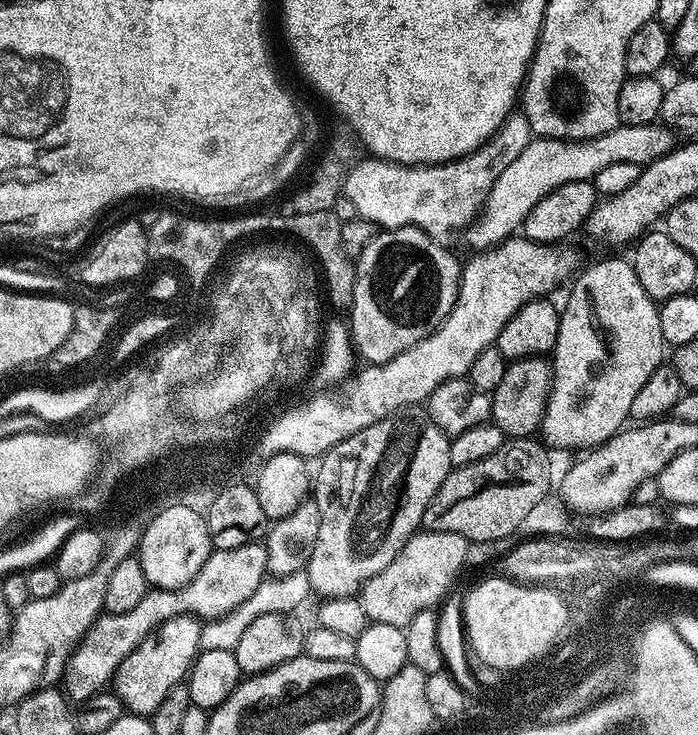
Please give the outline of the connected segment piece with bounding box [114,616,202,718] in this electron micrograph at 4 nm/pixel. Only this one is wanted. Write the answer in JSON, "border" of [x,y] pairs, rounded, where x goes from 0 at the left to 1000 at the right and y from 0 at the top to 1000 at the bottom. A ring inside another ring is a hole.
{"border":[[[251,838],[249,841],[244,841],[236,849],[226,852],[223,859],[216,860],[216,863],[172,902],[163,921],[163,931],[166,929],[166,932],[163,932],[163,940],[168,950],[176,955],[179,965],[182,965],[188,973],[208,977],[216,976],[218,969],[226,966],[232,950],[238,950],[238,944],[244,944],[244,939],[249,939],[249,933],[259,929],[259,927],[268,921],[275,901],[284,891],[288,853],[288,845],[278,838]]]}

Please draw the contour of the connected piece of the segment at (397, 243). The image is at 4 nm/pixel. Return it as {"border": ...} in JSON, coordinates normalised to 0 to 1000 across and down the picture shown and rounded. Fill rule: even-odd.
{"border":[[[557,310],[540,314],[539,321],[519,340],[510,356],[510,407],[501,426],[504,465],[514,488],[527,495],[559,493],[576,476],[605,465],[605,460],[619,456],[645,427],[659,393],[660,355],[653,355],[629,327],[616,324],[602,310]]]}

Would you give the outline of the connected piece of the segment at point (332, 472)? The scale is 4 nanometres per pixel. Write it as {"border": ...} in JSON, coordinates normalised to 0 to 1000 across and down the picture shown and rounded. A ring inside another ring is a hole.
{"border":[[[586,552],[569,561],[566,566],[547,569],[547,574],[536,574],[536,580],[524,580],[524,585],[496,596],[457,622],[458,638],[454,642],[451,638],[450,642],[450,679],[457,701],[456,737],[450,737],[450,748],[444,754],[438,774],[441,790],[454,812],[458,810],[458,814],[466,818],[509,812],[526,789],[536,786],[536,781],[547,781],[547,776],[553,776],[553,770],[559,770],[559,765],[564,765],[564,759],[576,748],[576,743],[582,743],[586,732],[596,728],[599,720],[606,714],[609,694],[616,688],[622,672],[628,672],[628,661],[633,661],[633,656],[649,638],[645,629],[643,603],[643,595],[638,593],[633,585],[628,585],[628,580],[622,580],[622,574],[613,577],[595,552]]]}

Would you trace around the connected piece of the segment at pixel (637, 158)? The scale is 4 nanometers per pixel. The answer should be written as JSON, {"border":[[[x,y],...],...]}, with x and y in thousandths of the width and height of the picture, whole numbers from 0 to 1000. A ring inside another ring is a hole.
{"border":[[[941,166],[926,171],[890,169],[887,174],[844,190],[766,186],[754,204],[748,204],[748,210],[742,210],[719,237],[713,237],[713,248],[708,248],[685,298],[669,312],[672,335],[676,340],[709,337],[722,327],[738,322],[751,309],[754,291],[759,291],[782,264],[799,259],[799,253],[811,253],[811,248],[852,246],[857,231],[878,220],[908,220],[918,226],[936,223],[963,205],[963,185],[964,176]]]}

